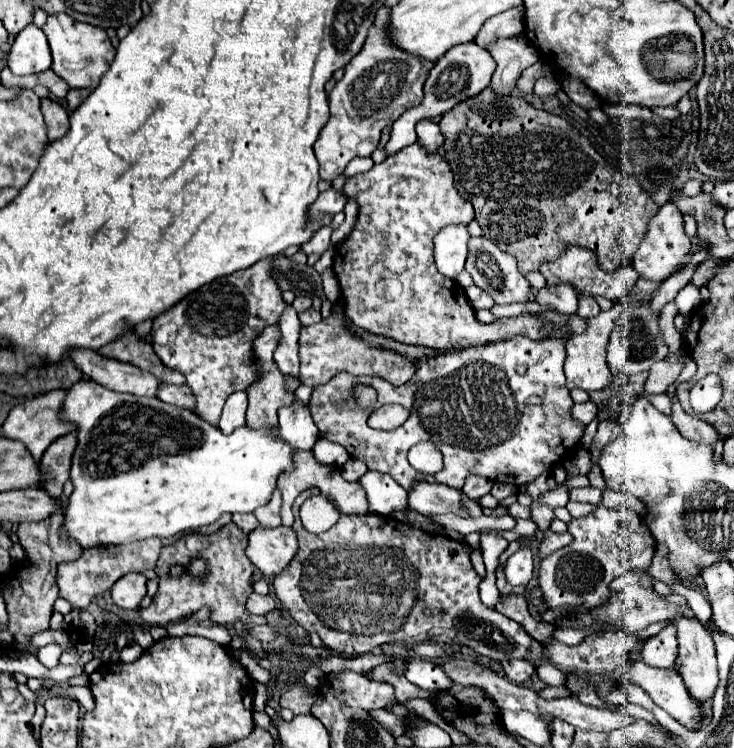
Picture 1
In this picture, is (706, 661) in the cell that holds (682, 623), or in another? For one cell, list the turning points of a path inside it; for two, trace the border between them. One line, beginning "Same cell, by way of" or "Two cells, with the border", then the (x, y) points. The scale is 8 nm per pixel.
Same cell, by way of (699, 636)

